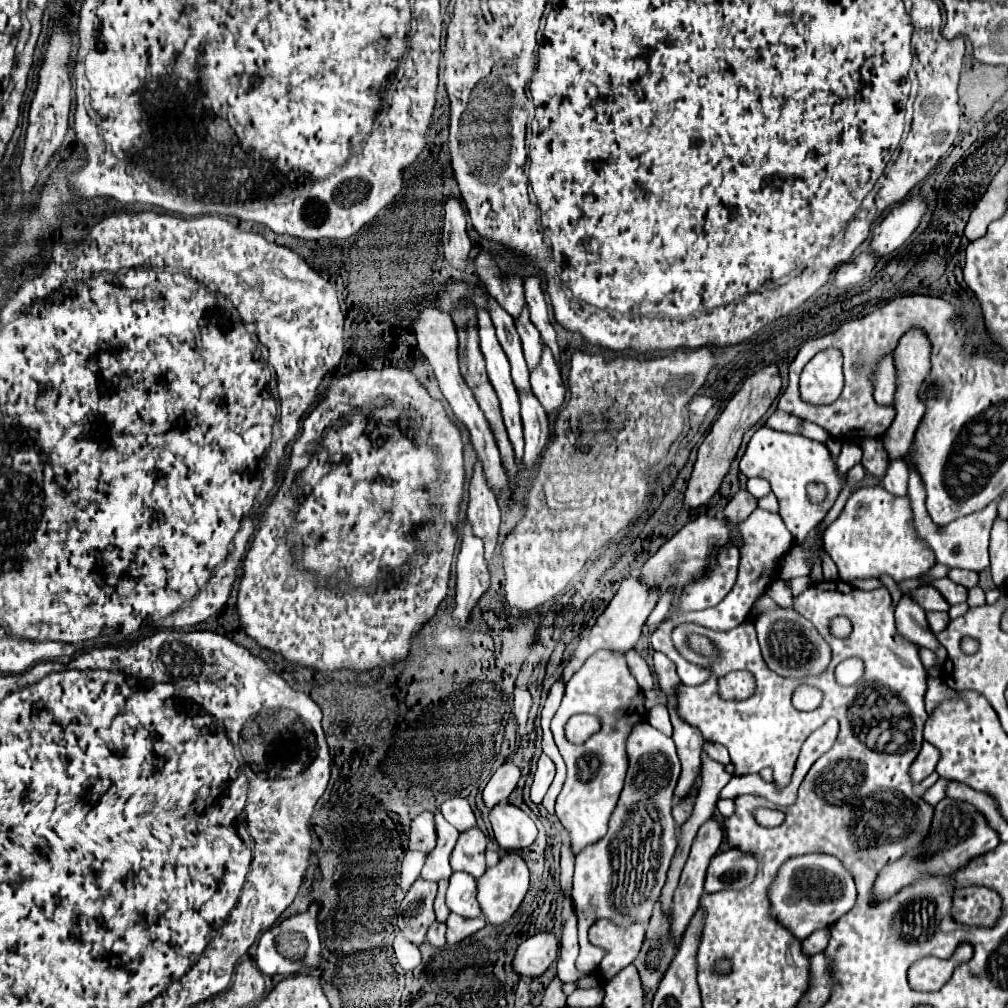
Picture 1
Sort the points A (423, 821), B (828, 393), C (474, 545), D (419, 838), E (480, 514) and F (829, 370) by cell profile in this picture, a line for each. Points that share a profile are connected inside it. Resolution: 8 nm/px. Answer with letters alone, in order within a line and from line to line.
A D
B F
C
E

